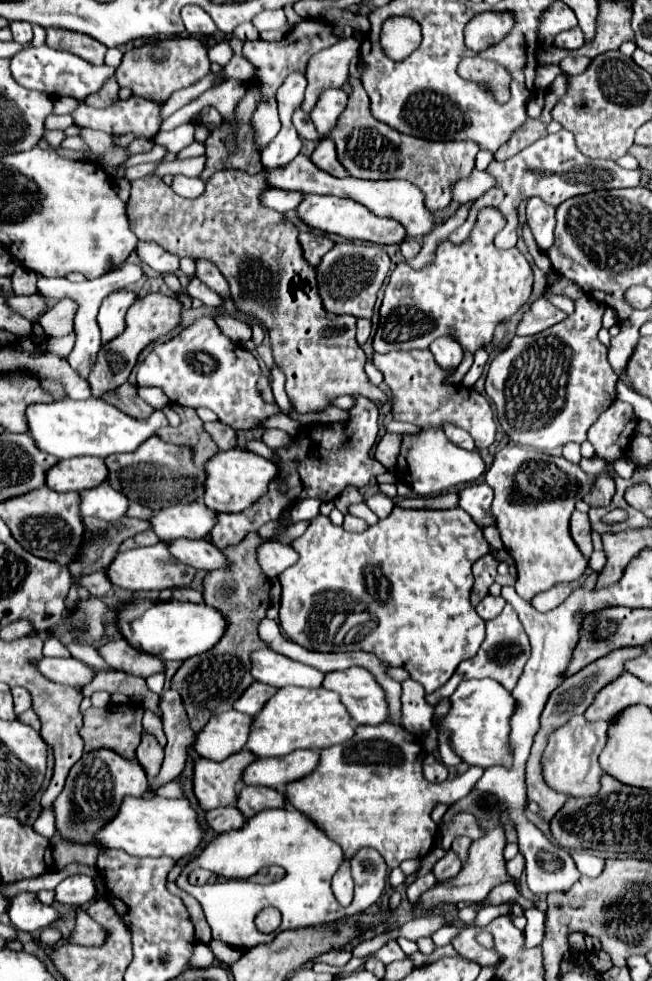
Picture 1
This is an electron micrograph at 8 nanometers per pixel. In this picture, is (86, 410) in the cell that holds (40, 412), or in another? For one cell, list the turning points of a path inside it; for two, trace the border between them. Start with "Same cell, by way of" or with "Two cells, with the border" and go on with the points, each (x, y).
Same cell, by way of (54, 411)

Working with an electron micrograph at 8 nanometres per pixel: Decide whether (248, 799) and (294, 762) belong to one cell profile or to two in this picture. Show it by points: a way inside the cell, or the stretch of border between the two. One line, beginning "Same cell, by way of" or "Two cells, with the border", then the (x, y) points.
Two cells, with the border (242, 785), (270, 787), (274, 790), (283, 791)

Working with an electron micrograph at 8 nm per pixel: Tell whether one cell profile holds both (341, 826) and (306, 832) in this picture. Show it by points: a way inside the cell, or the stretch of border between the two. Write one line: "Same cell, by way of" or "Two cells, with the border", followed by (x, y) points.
Two cells, with the border (287, 807), (296, 809), (305, 817), (308, 817), (327, 837), (335, 840), (341, 846), (344, 853), (344, 863), (332, 878), (332, 883)

